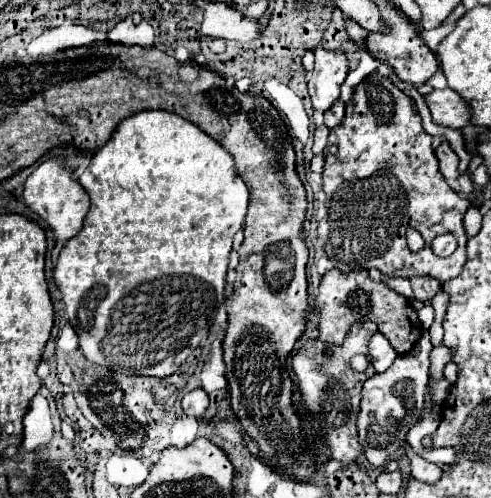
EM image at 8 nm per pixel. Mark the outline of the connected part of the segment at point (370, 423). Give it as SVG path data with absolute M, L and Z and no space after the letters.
M424 330L420 337L420 353L416 357L412 357L410 353L398 355L390 369L386 369L384 373L374 373L364 383L356 427L364 455L374 467L386 467L406 441L406 433L410 431L410 427L414 427L422 419L424 395L429 380L428 355L432 349L429 333Z

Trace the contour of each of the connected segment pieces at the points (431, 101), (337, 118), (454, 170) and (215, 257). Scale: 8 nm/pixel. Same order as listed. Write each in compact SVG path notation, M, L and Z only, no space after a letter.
M446 87L442 91L432 91L424 95L424 99L432 113L434 123L446 125L452 129L462 129L470 123L470 107L456 91Z
M336 101L326 113L324 113L324 124L331 130L342 122L345 115L345 103Z
M446 139L440 141L440 145L434 149L438 161L440 161L440 173L446 179L456 179L458 177L458 155L452 151L450 143Z
M142 111L128 119L124 119L116 131L112 133L110 141L96 151L92 163L80 175L80 185L90 195L90 211L84 219L84 227L76 239L70 239L54 267L54 281L60 289L62 301L66 305L68 321L72 329L78 333L80 349L84 357L96 365L126 373L126 375L152 375L152 377L168 377L172 375L186 357L200 345L200 341L208 335L210 327L214 325L218 307L226 301L224 285L226 285L226 271L228 271L228 253L232 249L232 237L242 227L246 209L248 209L248 187L236 173L232 155L220 147L214 139L210 139L202 129L194 123L166 111Z

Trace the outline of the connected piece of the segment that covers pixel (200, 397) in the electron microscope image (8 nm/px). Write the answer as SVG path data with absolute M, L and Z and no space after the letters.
M194 389L194 391L186 393L184 399L182 399L182 407L184 407L184 413L186 415L192 415L196 419L202 419L202 415L208 409L208 395L206 395L206 391Z

